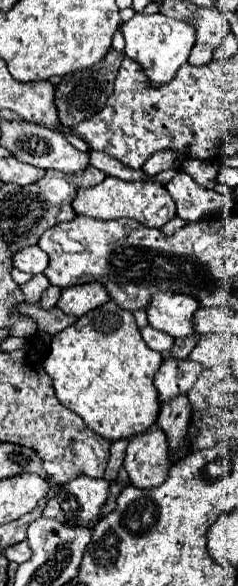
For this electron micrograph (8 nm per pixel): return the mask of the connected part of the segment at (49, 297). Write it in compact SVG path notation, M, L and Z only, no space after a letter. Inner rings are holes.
M50 287L50 289L46 289L46 291L44 291L44 295L42 295L42 299L40 299L42 307L46 307L46 309L54 307L54 305L56 305L56 301L58 301L58 293L60 293L60 291L62 291L60 287Z

